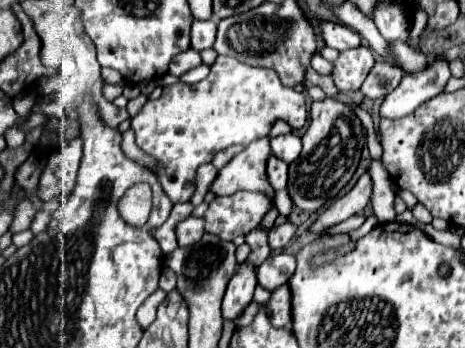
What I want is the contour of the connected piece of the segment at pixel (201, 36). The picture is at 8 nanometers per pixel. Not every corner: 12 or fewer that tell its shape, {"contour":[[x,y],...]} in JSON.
{"contour":[[194,20],[192,48],[212,48],[216,20]]}

